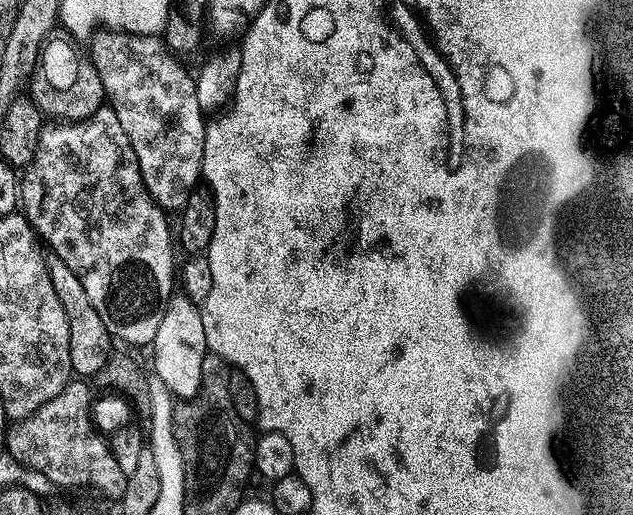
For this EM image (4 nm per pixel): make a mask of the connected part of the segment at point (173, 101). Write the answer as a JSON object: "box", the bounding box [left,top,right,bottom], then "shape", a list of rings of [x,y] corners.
{"box":[90,32,206,212],"shape":[[[109,32],[90,50],[90,58],[98,77],[104,86],[107,106],[114,109],[118,122],[129,138],[138,161],[144,188],[153,202],[165,212],[179,212],[188,204],[188,197],[197,190],[202,179],[200,166],[204,156],[204,137],[206,134],[206,111],[200,107],[198,89],[193,72],[188,72],[165,46],[163,38],[154,35],[130,35]]]}

